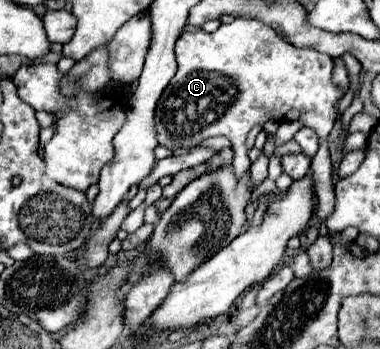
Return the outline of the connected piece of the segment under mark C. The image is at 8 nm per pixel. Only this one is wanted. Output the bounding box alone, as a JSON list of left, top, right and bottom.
[154,18,344,176]

